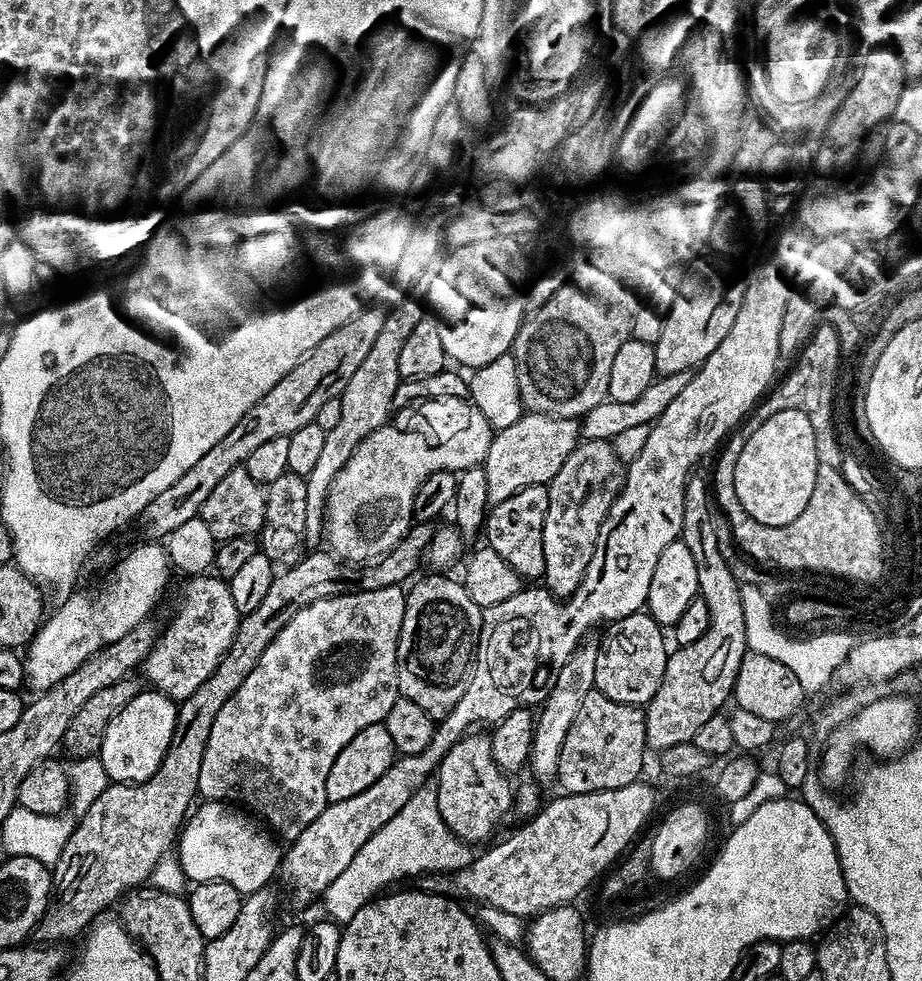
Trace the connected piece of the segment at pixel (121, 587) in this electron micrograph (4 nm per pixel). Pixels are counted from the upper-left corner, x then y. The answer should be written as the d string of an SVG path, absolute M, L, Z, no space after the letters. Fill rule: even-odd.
M143 543L125 554L112 577L97 592L73 591L67 598L61 599L64 601L60 609L53 616L51 613L37 628L24 656L24 678L27 687L33 688L33 693L50 691L108 644L118 642L122 634L134 630L138 622L153 615L152 607L168 588L170 563L168 549L163 543Z

